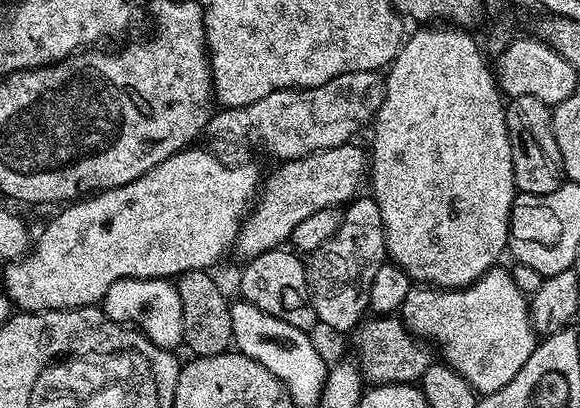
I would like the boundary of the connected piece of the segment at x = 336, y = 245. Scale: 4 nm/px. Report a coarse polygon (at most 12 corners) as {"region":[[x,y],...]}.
{"region":[[371,196],[306,268],[317,322],[347,334],[369,312],[386,264]]}

